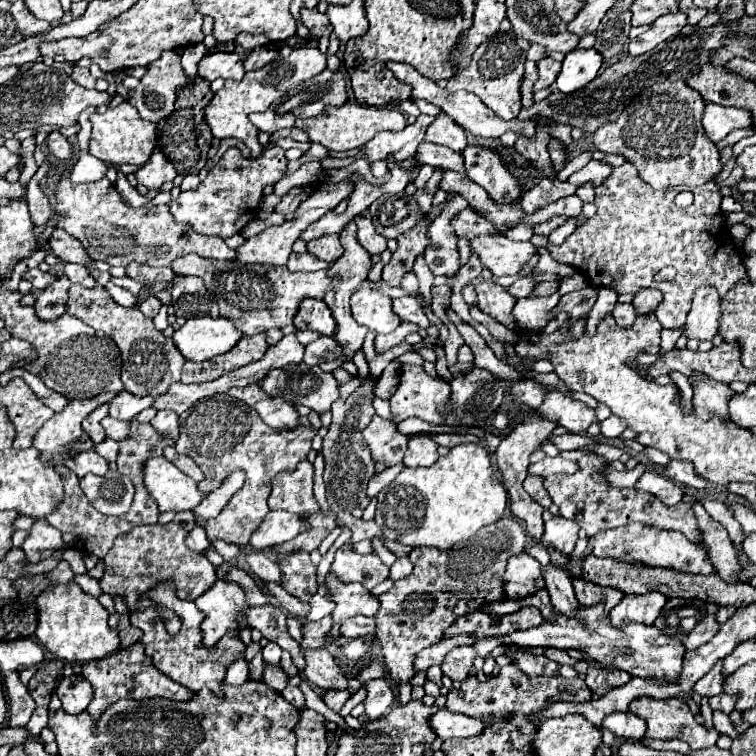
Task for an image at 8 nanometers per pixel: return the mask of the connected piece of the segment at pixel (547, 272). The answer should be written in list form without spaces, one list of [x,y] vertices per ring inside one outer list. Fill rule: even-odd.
[[[538,249],[538,257],[540,257],[540,261],[534,267],[534,271],[532,271],[532,275],[536,275],[536,283],[540,283],[540,281],[554,281],[556,275],[562,275],[562,279],[564,279],[564,277],[572,277],[576,273],[576,269],[554,261],[550,257],[548,249]]]

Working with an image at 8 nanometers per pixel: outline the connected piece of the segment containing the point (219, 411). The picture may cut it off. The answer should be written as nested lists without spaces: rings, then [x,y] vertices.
[[[214,395],[180,415],[180,439],[176,451],[190,455],[206,477],[226,479],[232,471],[244,469],[245,483],[230,499],[216,519],[206,521],[208,539],[224,539],[240,547],[248,545],[248,539],[256,527],[260,527],[268,509],[268,495],[272,489],[272,477],[282,471],[292,471],[300,461],[306,459],[310,443],[317,434],[312,427],[298,427],[294,431],[276,431],[268,427],[260,415],[238,399],[228,395]]]

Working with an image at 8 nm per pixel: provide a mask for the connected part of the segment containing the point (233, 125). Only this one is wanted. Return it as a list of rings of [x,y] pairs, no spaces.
[[[296,47],[288,57],[280,57],[276,59],[276,63],[268,63],[262,69],[248,71],[242,81],[228,79],[224,87],[214,95],[212,103],[204,109],[212,135],[218,139],[236,137],[252,149],[252,157],[258,157],[262,145],[258,143],[258,129],[248,121],[248,115],[252,111],[266,111],[272,105],[272,101],[288,95],[290,91],[294,91],[314,75],[322,73],[324,69],[326,69],[326,55],[322,55],[316,47]]]

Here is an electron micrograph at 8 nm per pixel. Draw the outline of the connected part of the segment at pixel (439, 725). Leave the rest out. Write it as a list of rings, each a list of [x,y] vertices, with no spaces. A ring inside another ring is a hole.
[[[440,709],[436,715],[432,715],[430,725],[434,733],[446,741],[446,739],[466,739],[466,737],[476,737],[484,733],[486,723],[482,719],[472,719],[462,713],[452,713],[448,709]]]

